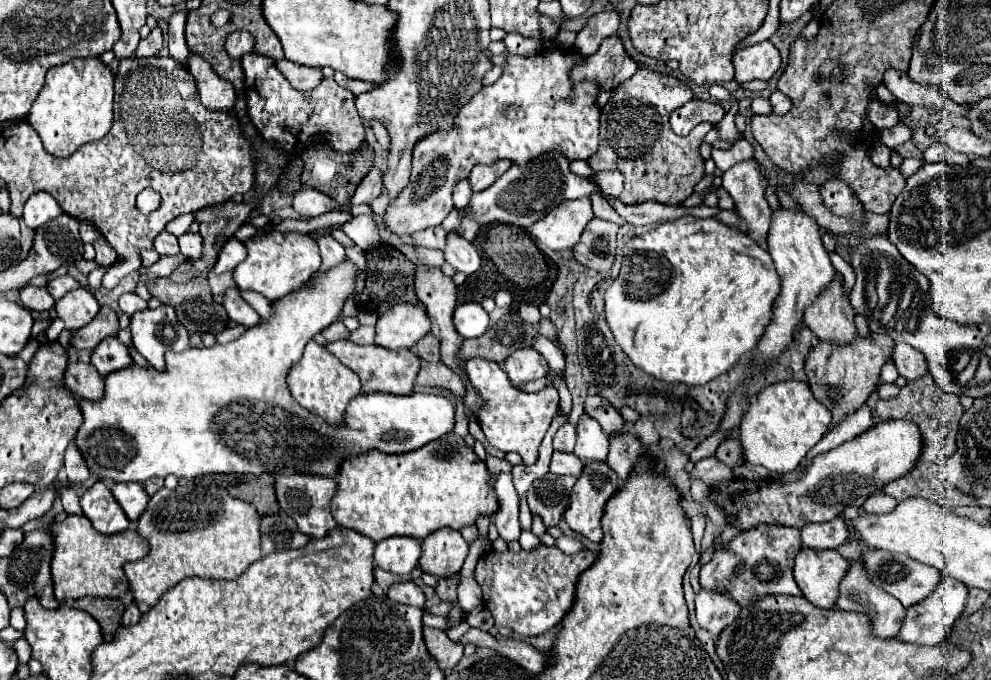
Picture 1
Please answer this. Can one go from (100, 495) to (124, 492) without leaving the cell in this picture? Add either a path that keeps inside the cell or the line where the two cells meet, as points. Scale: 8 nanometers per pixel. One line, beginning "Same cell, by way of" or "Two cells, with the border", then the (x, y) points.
Two cells, with the border (111, 490), (115, 500), (120, 504), (126, 517), (133, 524)

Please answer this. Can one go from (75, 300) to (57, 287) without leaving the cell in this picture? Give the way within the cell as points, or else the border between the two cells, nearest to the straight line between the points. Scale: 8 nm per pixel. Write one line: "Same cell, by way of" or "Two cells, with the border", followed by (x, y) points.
Two cells, with the border (55, 301), (61, 299), (66, 293), (69, 293), (71, 290), (79, 289), (81, 286)

